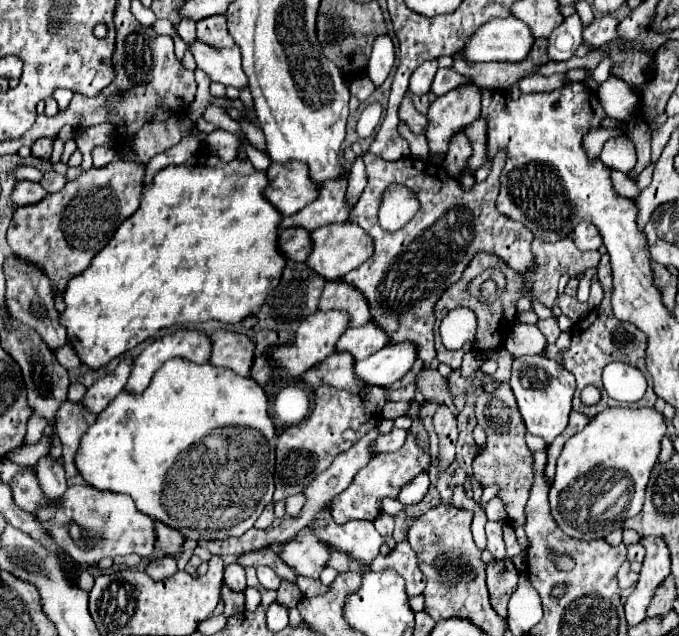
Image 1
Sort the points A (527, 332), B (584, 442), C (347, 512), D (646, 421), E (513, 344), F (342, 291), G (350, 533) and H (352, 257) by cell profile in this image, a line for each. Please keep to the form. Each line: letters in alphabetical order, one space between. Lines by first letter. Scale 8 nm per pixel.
A E
B D
C
F
G
H

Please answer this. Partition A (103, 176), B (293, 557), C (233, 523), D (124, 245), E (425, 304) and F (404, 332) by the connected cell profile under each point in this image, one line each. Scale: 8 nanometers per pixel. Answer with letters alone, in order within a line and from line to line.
A
B
C
D
E F

